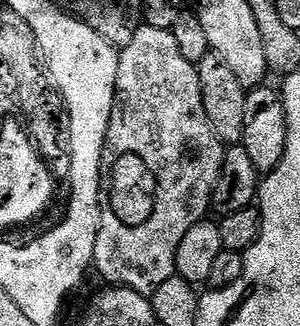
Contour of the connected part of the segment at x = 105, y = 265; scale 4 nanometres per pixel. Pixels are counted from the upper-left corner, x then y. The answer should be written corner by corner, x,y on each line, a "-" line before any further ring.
144,24
138,26
135,36
131,36
127,45
120,47
119,50
119,72
115,80
115,100
113,101
113,111
107,128
107,140
101,157
101,219
97,225
93,266
109,281
106,283
113,286
125,286
129,290
149,296
159,288
159,284
163,284
168,278
176,275
179,240
183,240
183,236
187,236
191,227
203,221
208,215
205,213
210,213
213,189
221,175
226,149
226,143
222,142
221,137
215,132
215,128
203,108
203,96
201,95
201,85
197,75
197,66
186,60
183,52
179,52
179,44
175,44
175,36
172,30
151,28

